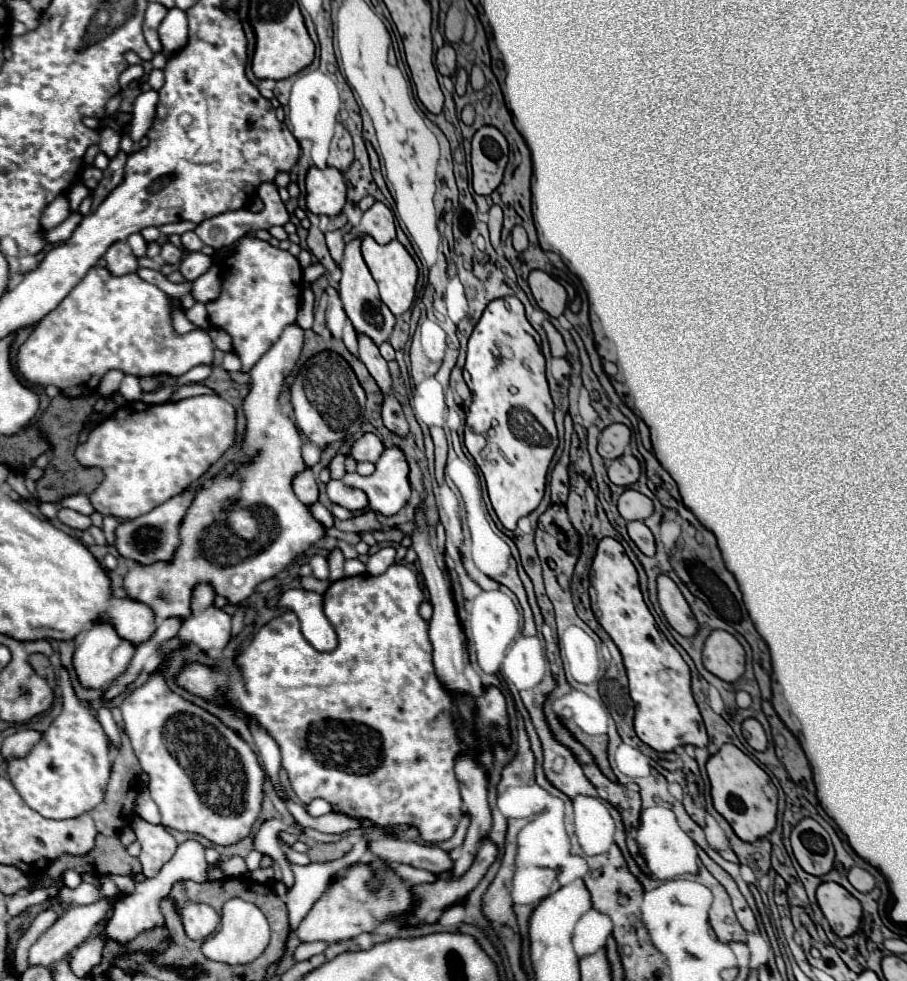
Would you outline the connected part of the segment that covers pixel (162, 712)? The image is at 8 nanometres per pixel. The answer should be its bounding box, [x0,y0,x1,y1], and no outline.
[121,674,265,846]

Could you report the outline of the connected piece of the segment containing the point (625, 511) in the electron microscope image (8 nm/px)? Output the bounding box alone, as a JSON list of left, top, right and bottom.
[617,490,653,520]

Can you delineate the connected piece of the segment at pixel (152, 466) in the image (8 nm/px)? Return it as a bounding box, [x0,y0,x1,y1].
[77,396,237,518]

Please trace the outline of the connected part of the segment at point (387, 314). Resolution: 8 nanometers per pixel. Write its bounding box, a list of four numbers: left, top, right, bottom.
[339,236,395,344]

